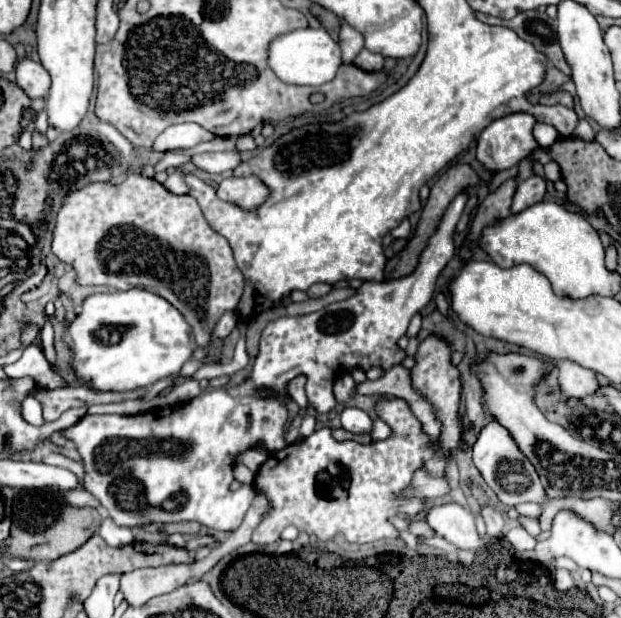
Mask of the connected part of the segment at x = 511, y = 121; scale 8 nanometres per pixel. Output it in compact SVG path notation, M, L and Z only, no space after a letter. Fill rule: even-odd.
M524 112L494 120L478 136L476 158L494 172L512 168L540 148L532 136L534 124L536 120Z

